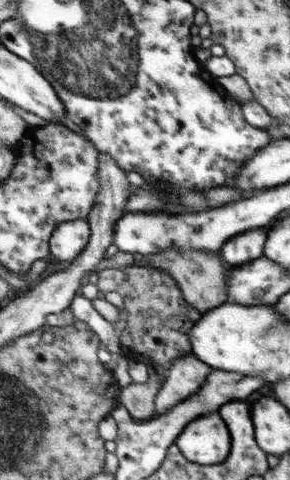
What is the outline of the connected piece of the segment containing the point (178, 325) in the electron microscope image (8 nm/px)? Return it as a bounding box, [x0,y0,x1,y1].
[99,264,202,367]

